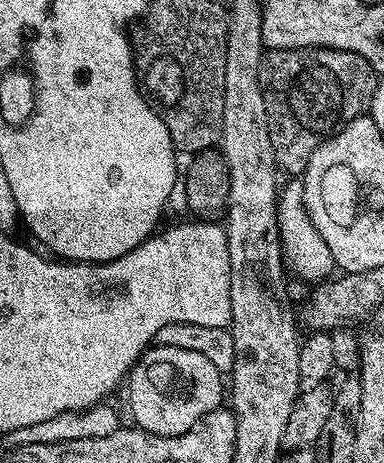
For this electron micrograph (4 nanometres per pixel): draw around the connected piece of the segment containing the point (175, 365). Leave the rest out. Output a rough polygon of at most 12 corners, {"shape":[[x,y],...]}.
{"shape":[[148,347],[126,381],[134,427],[180,436],[225,400],[193,350]]}

